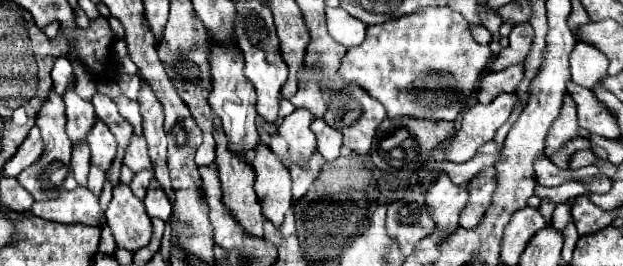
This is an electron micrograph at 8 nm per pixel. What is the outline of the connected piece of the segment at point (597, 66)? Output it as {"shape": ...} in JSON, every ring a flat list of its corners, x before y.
{"shape":[[575,45,571,53,571,78,576,84,590,88,592,83,602,81,607,76,607,57,591,45]]}

